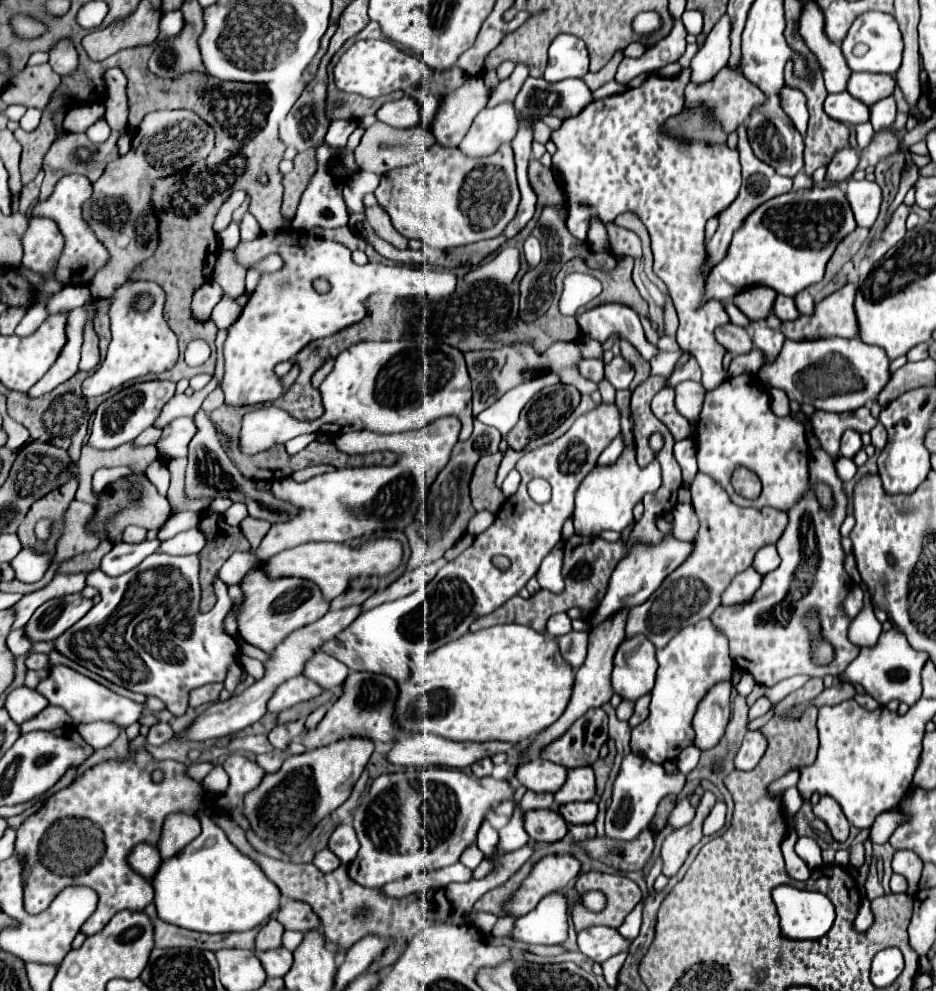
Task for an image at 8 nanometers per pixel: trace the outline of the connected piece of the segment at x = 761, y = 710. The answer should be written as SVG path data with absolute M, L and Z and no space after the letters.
M760 697L752 707L750 707L750 713L748 713L748 717L750 719L754 719L754 717L760 717L760 715L764 715L768 709L772 707L772 703L770 703L770 699L768 697Z

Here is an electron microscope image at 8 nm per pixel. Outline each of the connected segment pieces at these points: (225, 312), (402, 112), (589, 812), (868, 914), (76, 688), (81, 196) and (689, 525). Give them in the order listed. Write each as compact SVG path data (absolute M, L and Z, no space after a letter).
M222 297L222 301L212 311L212 321L216 323L218 329L228 329L240 317L240 313L242 313L242 309L240 309L240 305L236 305L234 299Z
M402 97L398 101L382 105L378 109L376 117L382 123L388 123L398 129L410 129L410 127L420 125L420 121L422 121L420 119L420 103L412 97Z
M594 801L590 803L572 803L572 805L564 805L564 809L560 809L560 815L566 819L568 825L590 825L596 821L598 815L598 805Z
M866 897L866 899L862 901L862 905L860 905L860 909L858 909L856 919L854 919L854 929L856 929L858 933L864 933L864 931L868 931L868 929L872 927L872 923L874 923L874 915L872 915L872 911L870 911L870 899Z
M54 665L50 669L50 675L38 683L36 691L40 695L44 695L50 705L62 707L72 717L74 727L80 727L84 723L94 723L94 721L112 721L118 727L126 729L134 721L138 721L142 715L142 705L138 705L126 697L120 697L114 691L108 691L98 681L94 681L94 679L90 679L90 677L70 669L66 665Z
M66 175L56 183L56 189L54 189L52 197L44 203L38 203L32 211L32 215L54 219L58 223L64 239L66 239L64 251L62 251L58 267L54 271L54 279L58 283L62 283L64 287L68 287L68 285L86 285L86 281L92 281L92 277L104 265L108 265L108 261L110 261L108 249L96 237L92 227L88 225L88 221L84 221L84 217L82 217L82 205L90 197L92 197L92 183L88 181L88 177L84 177L84 175Z
M676 505L674 511L674 531L672 535L678 537L678 541L692 541L692 537L696 535L698 529L698 521L696 521L696 513L692 509L692 505Z

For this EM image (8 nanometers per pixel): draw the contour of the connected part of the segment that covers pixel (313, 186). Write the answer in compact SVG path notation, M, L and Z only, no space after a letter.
M326 143L316 150L318 173L302 193L296 217L292 221L294 229L298 231L310 231L314 227L336 229L348 223L348 209L342 197L342 189L336 185L336 181L332 181L332 175L325 172L331 153L332 149Z

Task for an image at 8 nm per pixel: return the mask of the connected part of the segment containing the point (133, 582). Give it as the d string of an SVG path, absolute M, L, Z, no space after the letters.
M154 553L146 557L138 567L120 577L108 577L98 569L88 573L86 585L96 587L100 591L102 601L56 639L56 649L64 653L68 659L90 669L92 673L146 697L158 697L166 703L168 711L172 711L174 715L184 715L188 709L190 691L206 683L224 683L230 665L236 663L236 657L240 653L236 639L230 637L224 629L224 619L232 609L232 599L226 593L224 581L216 581L218 601L214 609L210 613L198 611L198 569L198 555L172 557L168 553Z

